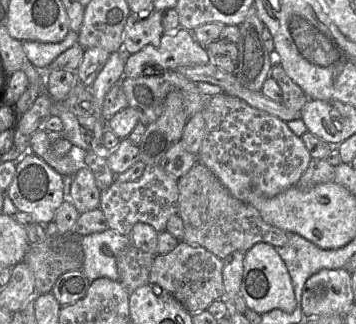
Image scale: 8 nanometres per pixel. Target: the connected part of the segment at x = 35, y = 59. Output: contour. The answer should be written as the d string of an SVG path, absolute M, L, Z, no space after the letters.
M69 31L67 36L58 43L44 43L39 41L23 41L24 52L37 69L47 71L49 65L64 51L78 44L78 32Z

